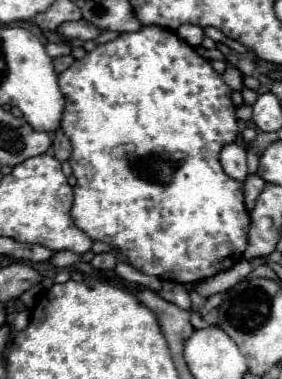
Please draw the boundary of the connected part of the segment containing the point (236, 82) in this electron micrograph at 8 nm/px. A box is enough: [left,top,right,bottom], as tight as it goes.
[222,63,244,89]

